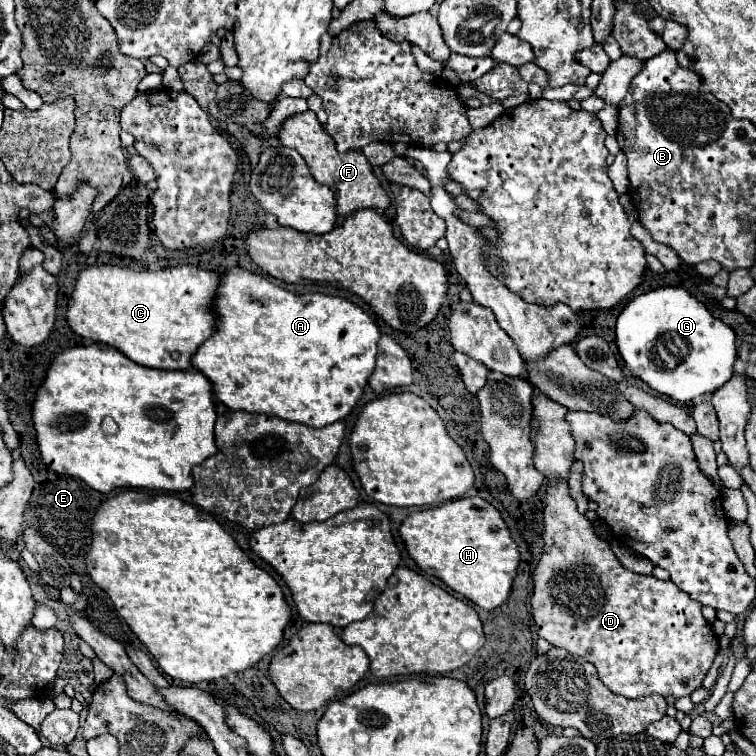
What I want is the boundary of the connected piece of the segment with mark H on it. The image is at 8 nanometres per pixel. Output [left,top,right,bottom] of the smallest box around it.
[400,498,520,610]

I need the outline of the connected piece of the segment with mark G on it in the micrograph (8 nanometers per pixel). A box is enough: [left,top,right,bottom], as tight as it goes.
[616,286,738,402]

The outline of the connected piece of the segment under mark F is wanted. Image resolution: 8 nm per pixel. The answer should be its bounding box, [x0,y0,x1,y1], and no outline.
[278,110,390,216]

